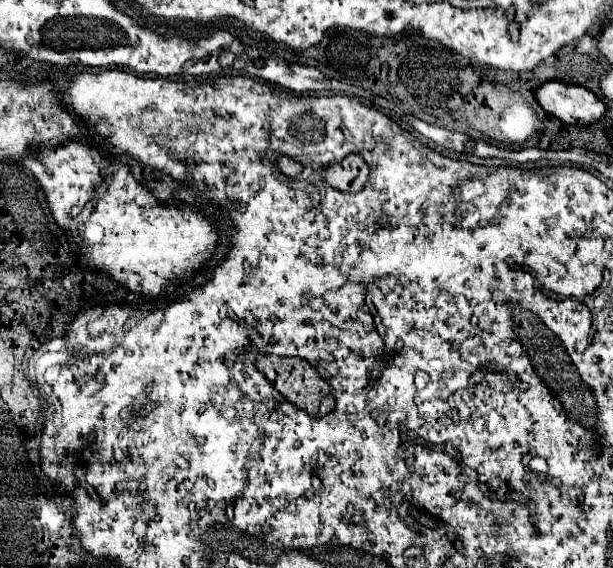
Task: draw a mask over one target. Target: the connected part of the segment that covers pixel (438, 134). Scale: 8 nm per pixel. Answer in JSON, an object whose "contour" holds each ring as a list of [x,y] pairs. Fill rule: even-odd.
{"contour":[[[408,116],[410,118],[410,124],[420,132],[424,134],[426,138],[434,140],[438,146],[444,146],[444,148],[450,148],[450,150],[456,150],[456,152],[464,152],[466,148],[466,142],[470,140],[466,134],[462,132],[454,132],[454,130],[446,130],[446,128],[440,128],[440,126],[434,126],[430,122],[424,122],[416,116]]]}

